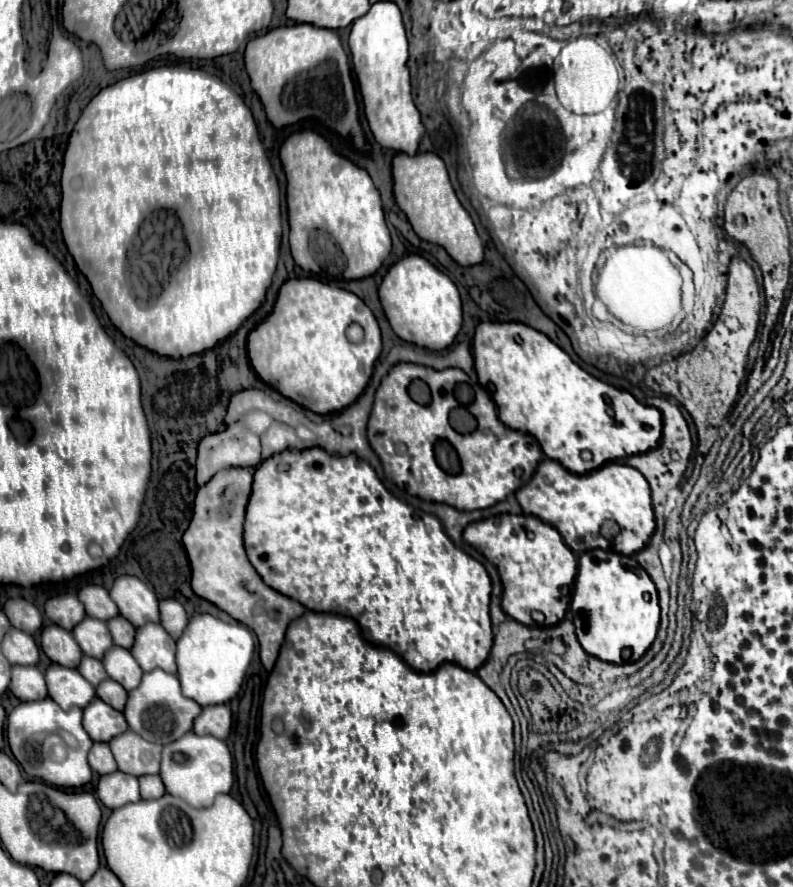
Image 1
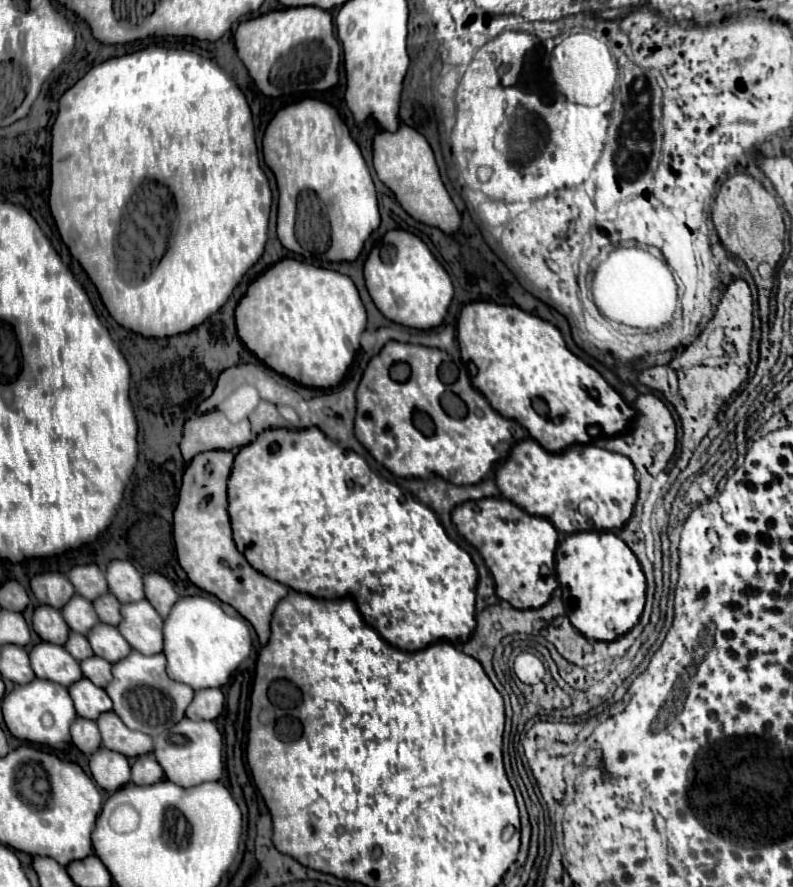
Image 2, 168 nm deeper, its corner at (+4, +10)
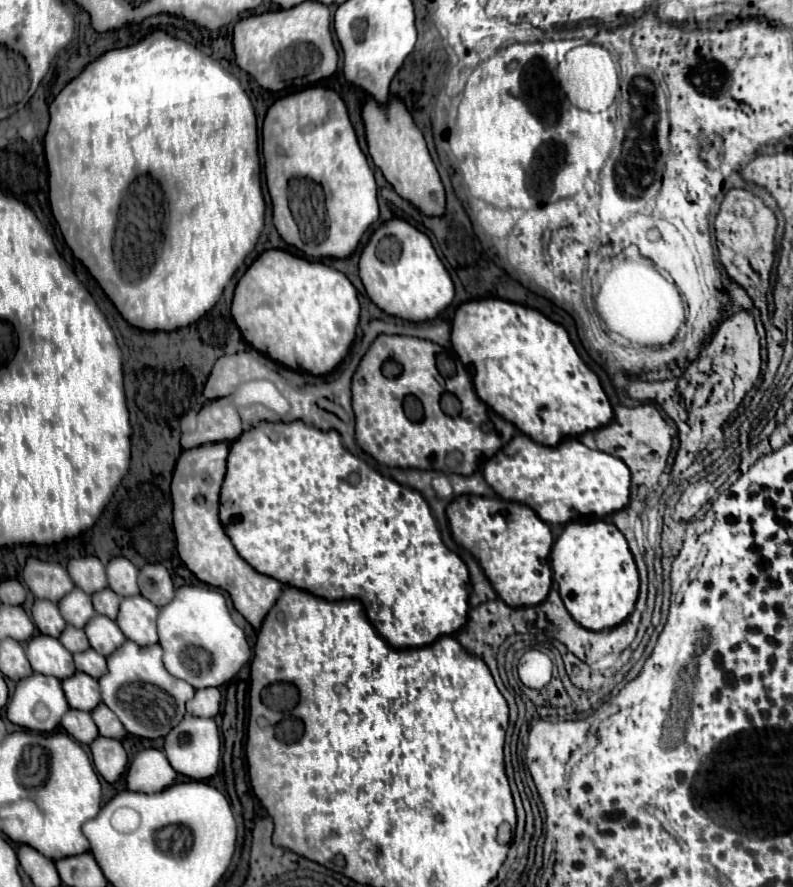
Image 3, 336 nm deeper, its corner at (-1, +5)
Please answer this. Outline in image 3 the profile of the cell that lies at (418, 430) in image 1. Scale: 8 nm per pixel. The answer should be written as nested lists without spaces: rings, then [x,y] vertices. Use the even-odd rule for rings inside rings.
[[[377,335],[361,357],[351,383],[355,439],[365,453],[389,467],[471,475],[485,455],[501,449],[505,443],[503,433],[515,433],[515,427],[481,403],[465,369],[461,371],[461,367],[455,367],[451,377],[443,377],[435,365],[437,353],[441,353],[441,347],[427,339]],[[387,359],[393,359],[403,367],[399,377],[389,379],[381,373],[381,365]],[[445,391],[453,391],[461,401],[463,411],[457,419],[445,415],[439,407],[439,399]]]

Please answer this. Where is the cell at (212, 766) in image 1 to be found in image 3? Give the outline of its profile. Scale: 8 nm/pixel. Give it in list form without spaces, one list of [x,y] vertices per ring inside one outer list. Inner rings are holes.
[[[185,715],[183,721],[175,725],[165,737],[165,753],[171,767],[181,775],[187,775],[191,779],[207,779],[215,775],[221,763],[221,737],[215,721],[205,717]]]

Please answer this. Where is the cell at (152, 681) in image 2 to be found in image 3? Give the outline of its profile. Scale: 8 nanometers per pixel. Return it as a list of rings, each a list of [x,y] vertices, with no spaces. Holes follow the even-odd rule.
[[[125,641],[117,651],[107,657],[107,673],[99,677],[99,689],[103,703],[119,717],[125,731],[143,739],[165,737],[173,727],[167,701],[175,701],[175,725],[185,715],[185,701],[195,695],[195,689],[181,679],[173,679],[161,663],[161,647],[139,647],[133,641]]]

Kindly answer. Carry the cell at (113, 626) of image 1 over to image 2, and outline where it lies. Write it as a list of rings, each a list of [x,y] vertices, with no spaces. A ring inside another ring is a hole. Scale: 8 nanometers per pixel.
[[[108,592],[100,598],[94,600],[94,608],[96,608],[96,614],[100,618],[100,622],[104,624],[110,624],[110,626],[118,626],[120,620],[122,620],[122,614],[120,614],[120,602]]]

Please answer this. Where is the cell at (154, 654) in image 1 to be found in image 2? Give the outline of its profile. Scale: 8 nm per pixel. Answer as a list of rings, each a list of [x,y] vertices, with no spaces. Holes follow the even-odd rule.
[[[148,600],[122,604],[122,622],[118,626],[126,642],[142,654],[160,654],[162,652],[162,626],[164,620],[156,614]]]

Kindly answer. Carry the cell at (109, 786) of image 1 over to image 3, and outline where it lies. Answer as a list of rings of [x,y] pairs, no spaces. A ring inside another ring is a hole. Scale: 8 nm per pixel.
[[[99,735],[91,743],[91,755],[93,755],[93,763],[95,763],[97,771],[105,777],[105,781],[113,783],[125,773],[127,753],[125,753],[121,741]]]

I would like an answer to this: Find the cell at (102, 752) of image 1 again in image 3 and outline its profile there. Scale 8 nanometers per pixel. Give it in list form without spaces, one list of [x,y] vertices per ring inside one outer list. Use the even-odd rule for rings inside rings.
[[[69,709],[63,719],[61,719],[61,727],[73,735],[73,739],[77,739],[79,743],[89,745],[97,735],[97,725],[93,723],[91,715],[87,711],[79,711],[79,709]]]

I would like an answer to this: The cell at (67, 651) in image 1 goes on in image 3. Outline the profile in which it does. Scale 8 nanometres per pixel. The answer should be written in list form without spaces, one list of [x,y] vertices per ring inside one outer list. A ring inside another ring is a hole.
[[[35,599],[31,615],[33,615],[33,621],[37,623],[37,627],[39,627],[39,631],[43,635],[59,637],[61,631],[65,629],[65,621],[63,621],[63,617],[59,613],[59,607],[55,603],[51,603],[51,601]]]

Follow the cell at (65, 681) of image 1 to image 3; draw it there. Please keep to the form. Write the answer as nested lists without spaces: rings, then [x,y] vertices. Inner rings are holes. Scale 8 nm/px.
[[[37,635],[31,637],[27,643],[27,659],[35,673],[53,675],[57,679],[67,679],[75,673],[73,667],[73,655],[61,647],[59,639],[49,635]]]

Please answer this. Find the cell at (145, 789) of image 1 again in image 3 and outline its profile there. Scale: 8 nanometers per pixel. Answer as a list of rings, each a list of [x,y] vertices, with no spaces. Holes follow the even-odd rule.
[[[143,749],[139,751],[129,769],[125,771],[125,781],[129,791],[137,793],[157,793],[165,787],[173,785],[177,773],[169,765],[167,757],[159,749]]]

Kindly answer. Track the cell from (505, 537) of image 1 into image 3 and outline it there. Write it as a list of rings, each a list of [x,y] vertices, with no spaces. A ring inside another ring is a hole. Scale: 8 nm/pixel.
[[[459,495],[447,505],[447,519],[453,539],[473,553],[497,595],[509,607],[537,605],[547,597],[551,569],[543,567],[541,561],[549,559],[553,533],[531,507],[497,497]]]

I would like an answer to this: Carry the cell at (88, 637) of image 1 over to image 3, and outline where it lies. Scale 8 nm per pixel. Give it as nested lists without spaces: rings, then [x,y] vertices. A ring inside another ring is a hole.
[[[79,587],[69,591],[57,605],[61,615],[65,615],[65,621],[73,627],[85,627],[85,623],[95,615],[91,597]]]

